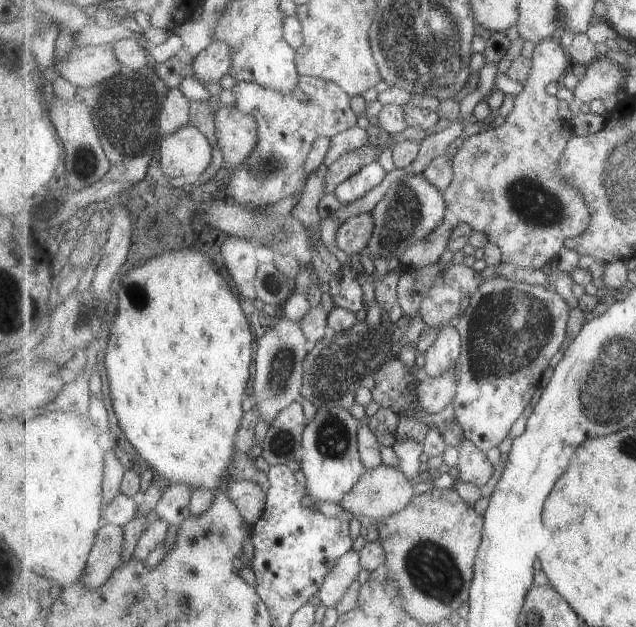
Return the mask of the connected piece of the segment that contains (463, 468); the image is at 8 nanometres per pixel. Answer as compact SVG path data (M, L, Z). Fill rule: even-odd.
M467 438L460 446L453 464L457 480L473 483L480 488L486 486L494 476L494 464L488 460L486 452Z

